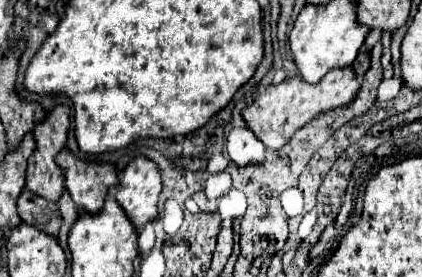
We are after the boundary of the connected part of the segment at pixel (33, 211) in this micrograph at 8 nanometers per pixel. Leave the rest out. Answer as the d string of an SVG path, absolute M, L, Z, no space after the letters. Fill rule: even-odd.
M28 190L22 192L22 196L18 198L18 214L22 218L22 222L50 234L50 236L58 236L60 226L62 226L62 218L60 218L60 210L56 202L48 202Z

